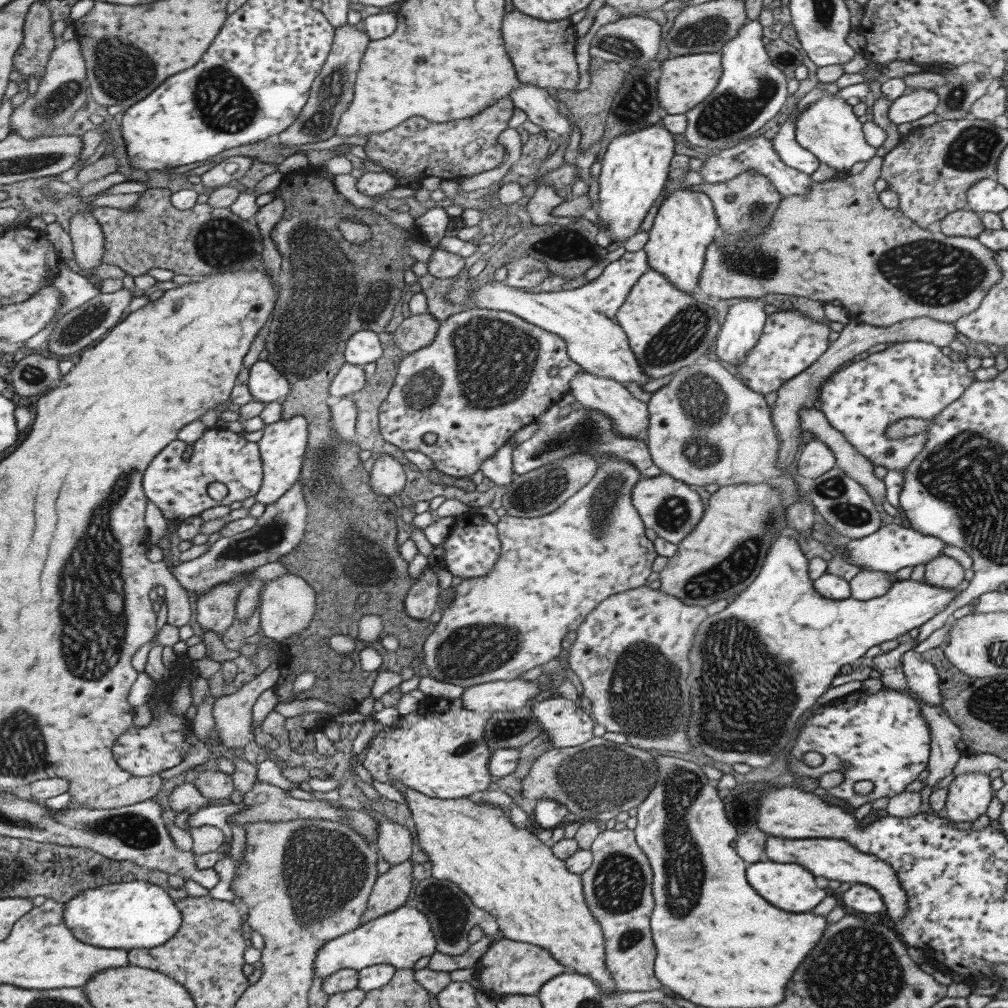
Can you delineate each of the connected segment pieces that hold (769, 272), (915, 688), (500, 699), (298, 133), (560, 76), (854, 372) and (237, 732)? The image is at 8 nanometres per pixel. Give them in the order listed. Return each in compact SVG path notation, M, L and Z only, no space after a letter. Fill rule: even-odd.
M873 155L861 172L849 174L846 178L826 179L825 181L810 181L810 187L806 194L781 196L779 204L773 213L772 219L766 228L761 228L757 235L745 235L745 233L718 233L709 243L704 254L704 263L698 278L698 294L700 296L716 296L718 299L731 299L753 297L759 298L764 294L787 294L789 296L804 296L811 300L829 302L839 300L840 306L845 308L849 318L857 323L869 323L876 327L887 327L902 320L927 317L936 321L953 323L961 316L973 312L985 296L985 293L993 286L1002 275L1001 269L993 258L994 251L985 248L976 238L955 236L949 238L940 232L928 232L926 228L917 226L912 220L901 214L898 208L885 208L878 199L878 194L873 189L873 182L879 178L882 157Z
M912 649L906 650L901 656L902 671L908 690L914 692L920 700L931 707L942 705L942 696L938 687L940 679L936 668L925 661L922 654Z
M515 678L465 687L459 697L463 709L493 714L523 708L539 692L539 684Z
M351 24L334 28L331 48L311 86L308 100L301 107L297 118L274 137L275 142L297 146L321 142L334 135L340 114L345 112L348 104L351 103L356 72L368 41L366 34L359 32Z
M507 12L501 22L501 36L505 40L505 52L512 62L517 81L539 89L556 90L572 90L578 84L577 65L573 59L577 38L569 18L549 23L521 12Z
M905 341L893 343L892 346L887 346L862 360L855 362L851 360L850 364L841 367L840 371L834 372L823 381L817 401L821 403L819 409L831 428L841 433L857 454L869 460L871 466L883 466L886 471L905 472L907 466L925 446L927 431L899 439L887 439L885 428L888 424L905 418L925 419L932 422L943 408L957 400L965 388L973 382L975 382L974 374L967 369L963 360L951 361L948 356L941 353L939 347L928 342Z
M271 663L238 690L215 698L211 713L221 745L227 748L242 748L253 740L253 734L250 733L251 708L261 692L275 686L277 676L277 666Z

